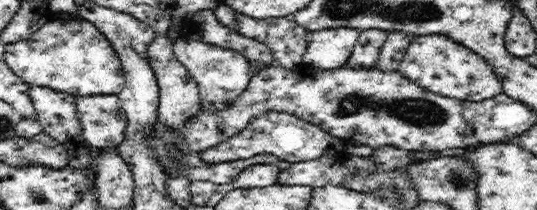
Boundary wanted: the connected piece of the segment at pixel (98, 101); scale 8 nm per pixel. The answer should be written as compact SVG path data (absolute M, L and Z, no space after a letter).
M77 96L74 101L75 118L79 120L82 139L89 146L117 148L128 126L119 96Z

